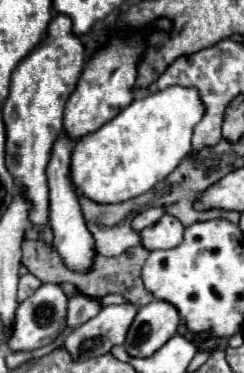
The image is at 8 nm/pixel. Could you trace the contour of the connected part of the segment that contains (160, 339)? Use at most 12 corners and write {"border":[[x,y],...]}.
{"border":[[151,301],[135,315],[123,349],[151,357],[177,331],[179,313]]}

